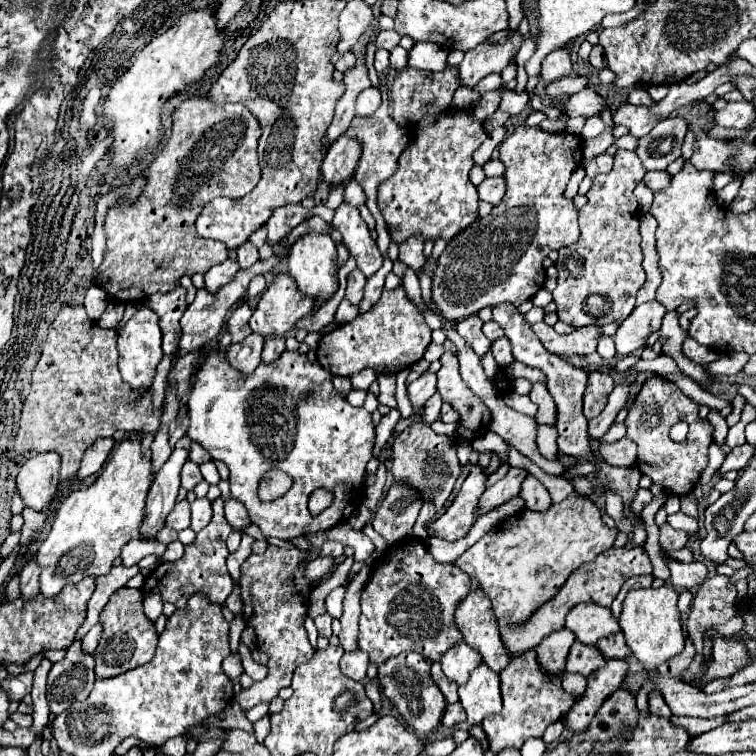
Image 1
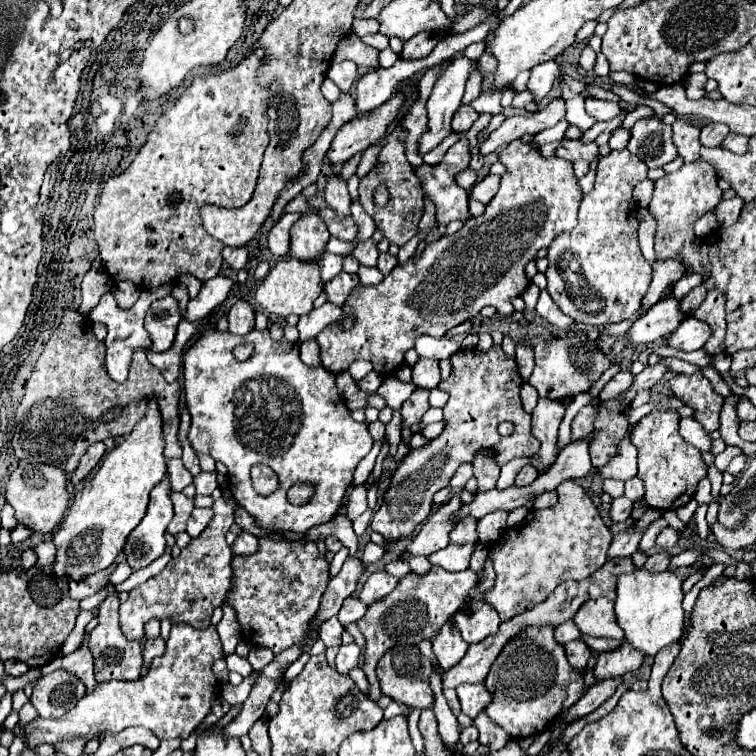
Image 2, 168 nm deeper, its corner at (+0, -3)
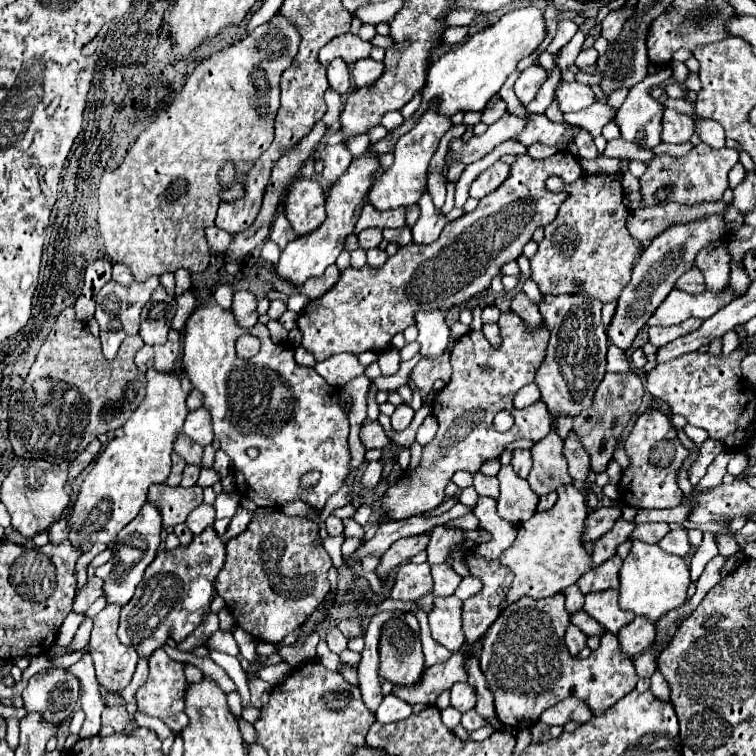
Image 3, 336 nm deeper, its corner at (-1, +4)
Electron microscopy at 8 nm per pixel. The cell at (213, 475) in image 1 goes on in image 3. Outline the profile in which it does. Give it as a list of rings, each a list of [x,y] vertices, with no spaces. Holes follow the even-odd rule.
[[[204,409],[190,411],[186,421],[184,421],[184,433],[202,447],[212,445],[214,433],[212,433],[212,427],[210,427],[210,415]]]

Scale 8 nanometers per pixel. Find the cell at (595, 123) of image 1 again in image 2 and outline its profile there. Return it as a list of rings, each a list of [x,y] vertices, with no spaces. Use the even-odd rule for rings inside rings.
[[[561,80],[559,82],[559,88],[561,88],[561,98],[565,100],[565,108],[567,108],[567,114],[565,114],[565,118],[571,122],[571,124],[575,124],[577,128],[581,128],[581,130],[589,130],[597,120],[595,118],[591,118],[587,112],[585,112],[585,108],[583,108],[583,98],[581,96],[575,96],[571,90],[569,90],[569,86],[565,84],[565,80]]]

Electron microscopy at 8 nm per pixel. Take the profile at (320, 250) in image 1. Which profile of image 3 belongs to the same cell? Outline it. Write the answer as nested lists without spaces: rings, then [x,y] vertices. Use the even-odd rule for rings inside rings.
[[[296,179],[296,183],[290,185],[284,211],[298,237],[312,233],[312,229],[318,229],[324,223],[324,203],[326,197],[316,179]]]

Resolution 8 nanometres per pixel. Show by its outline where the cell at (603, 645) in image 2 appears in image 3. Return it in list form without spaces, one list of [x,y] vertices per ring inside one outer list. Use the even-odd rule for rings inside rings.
[[[584,611],[574,613],[574,615],[570,617],[570,621],[572,621],[580,631],[584,631],[588,637],[592,637],[592,635],[602,637],[602,635],[606,633],[606,629],[604,629],[604,627],[600,627],[600,623],[598,623],[598,621],[594,621],[592,617],[588,617]]]

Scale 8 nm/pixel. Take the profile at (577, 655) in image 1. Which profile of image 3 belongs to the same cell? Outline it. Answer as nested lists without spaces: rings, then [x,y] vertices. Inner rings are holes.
[[[570,625],[566,631],[566,647],[568,651],[576,657],[584,647],[586,647],[586,635],[580,633],[580,629],[576,629],[576,625]]]

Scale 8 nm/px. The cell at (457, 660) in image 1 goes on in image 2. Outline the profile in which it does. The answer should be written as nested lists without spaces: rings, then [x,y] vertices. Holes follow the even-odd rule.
[[[451,620],[443,624],[433,638],[433,652],[443,670],[457,664],[465,656],[467,648],[469,644],[463,642],[463,638],[459,636],[459,630],[455,628],[455,624],[451,624]]]

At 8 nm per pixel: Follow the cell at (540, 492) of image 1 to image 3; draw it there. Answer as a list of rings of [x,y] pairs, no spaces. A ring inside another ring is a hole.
[[[514,449],[514,457],[512,457],[512,467],[518,473],[518,477],[526,479],[532,467],[532,457],[528,449]]]

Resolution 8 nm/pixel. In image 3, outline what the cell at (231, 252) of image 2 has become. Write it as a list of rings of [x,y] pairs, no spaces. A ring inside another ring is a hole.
[[[208,227],[206,229],[206,239],[208,239],[210,247],[214,251],[218,251],[218,253],[224,253],[228,249],[228,245],[232,243],[232,235],[222,231],[222,229],[218,229],[218,227]]]

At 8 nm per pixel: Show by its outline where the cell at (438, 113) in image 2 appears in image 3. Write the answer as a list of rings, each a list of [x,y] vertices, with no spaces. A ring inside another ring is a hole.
[[[432,101],[432,105],[424,111],[424,115],[420,117],[420,121],[414,125],[414,129],[410,129],[406,135],[402,135],[396,145],[394,145],[394,163],[390,169],[384,171],[384,175],[372,185],[370,193],[368,193],[368,201],[384,211],[384,209],[396,209],[396,207],[406,207],[412,203],[418,203],[418,199],[424,193],[426,187],[426,169],[430,165],[432,155],[438,149],[438,141],[444,137],[444,133],[452,127],[452,121],[448,115],[440,115],[440,111],[436,109],[436,101]]]

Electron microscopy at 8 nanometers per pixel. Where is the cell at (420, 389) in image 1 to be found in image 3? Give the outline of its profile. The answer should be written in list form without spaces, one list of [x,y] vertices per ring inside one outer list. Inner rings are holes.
[[[418,311],[416,313],[416,327],[418,327],[418,343],[420,355],[424,359],[440,357],[448,347],[450,327],[446,325],[444,311]]]

